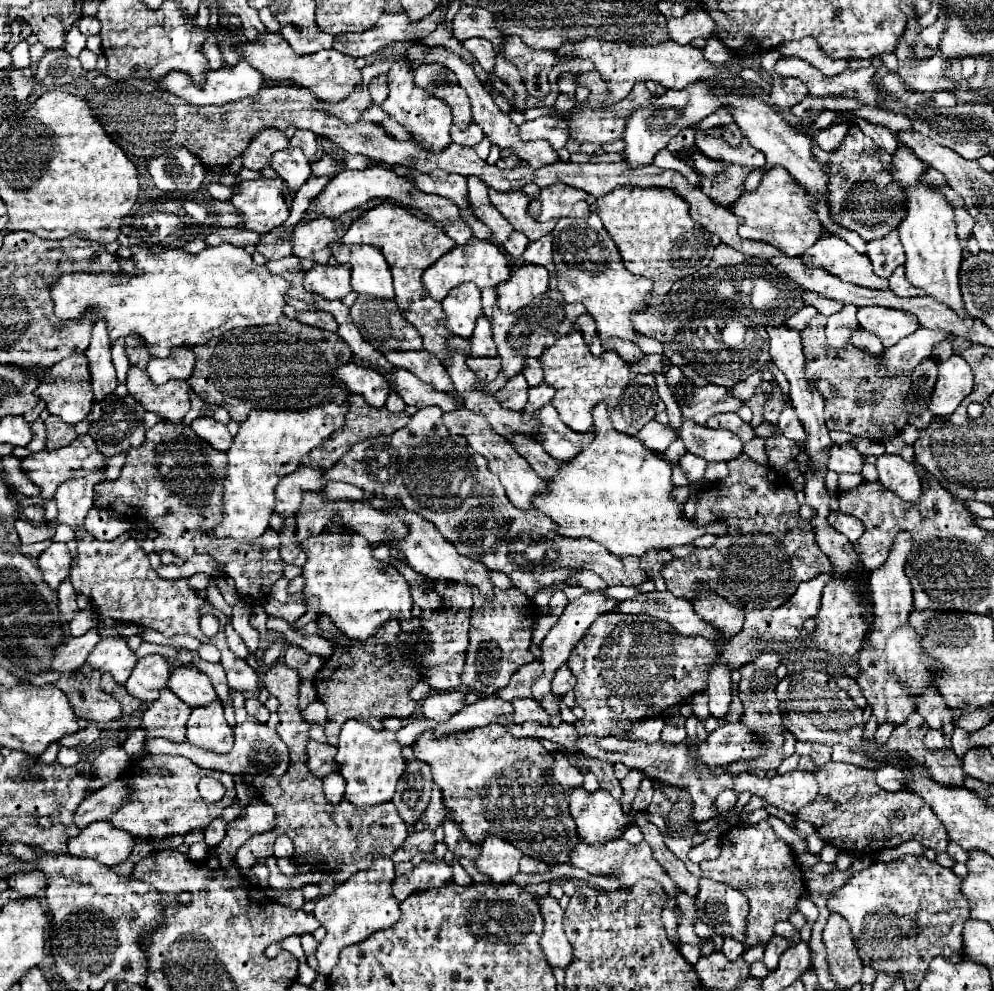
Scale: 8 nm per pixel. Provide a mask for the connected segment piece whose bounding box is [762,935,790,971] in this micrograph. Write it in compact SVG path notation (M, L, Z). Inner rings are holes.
M774 935L768 943L766 943L766 951L764 951L764 959L762 963L768 967L768 971L774 971L778 965L778 957L784 953L784 949L790 947L788 939L782 939L778 935Z

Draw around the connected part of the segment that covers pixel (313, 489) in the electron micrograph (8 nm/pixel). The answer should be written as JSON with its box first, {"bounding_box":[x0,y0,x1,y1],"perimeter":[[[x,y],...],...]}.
{"bounding_box":[276,465,326,517],"perimeter":[[[300,465],[294,473],[284,477],[276,489],[276,511],[284,517],[300,509],[304,493],[320,493],[326,487],[326,469]]]}

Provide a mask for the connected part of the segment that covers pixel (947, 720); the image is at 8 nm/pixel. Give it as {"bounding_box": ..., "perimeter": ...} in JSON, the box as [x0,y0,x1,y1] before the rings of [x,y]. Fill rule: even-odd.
{"bounding_box":[914,689,954,749],"perimeter":[[[934,689],[934,693],[922,693],[922,697],[914,697],[914,701],[918,701],[916,713],[920,713],[926,719],[930,729],[942,729],[946,733],[944,747],[950,749],[950,735],[954,731],[952,709],[944,705],[944,699],[938,693],[938,689]]]}

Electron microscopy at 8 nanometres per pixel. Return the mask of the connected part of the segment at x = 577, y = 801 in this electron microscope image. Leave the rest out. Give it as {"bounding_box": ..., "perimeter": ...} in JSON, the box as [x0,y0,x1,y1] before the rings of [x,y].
{"bounding_box":[568,787,632,845],"perimeter":[[[584,787],[572,789],[568,795],[570,813],[578,825],[578,835],[588,845],[606,843],[616,839],[624,825],[632,819],[624,817],[620,801],[614,799],[606,789],[586,791]]]}

